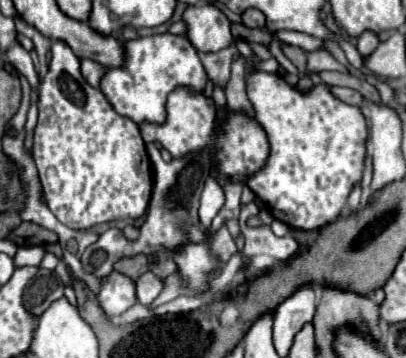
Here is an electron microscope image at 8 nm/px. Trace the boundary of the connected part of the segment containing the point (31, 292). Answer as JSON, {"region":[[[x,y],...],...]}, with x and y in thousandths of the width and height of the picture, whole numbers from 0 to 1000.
{"region":[[[99,751],[59,807],[59,852],[94,885],[123,858],[128,841],[148,835],[153,824],[158,796],[148,791],[148,779],[128,757]]]}

